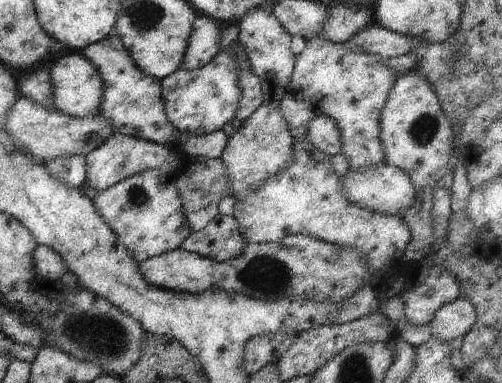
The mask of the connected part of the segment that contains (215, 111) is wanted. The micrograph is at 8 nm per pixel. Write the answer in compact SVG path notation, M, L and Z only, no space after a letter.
M233 47L227 50L220 50L210 63L197 70L187 70L178 68L174 73L161 79L161 96L164 102L164 109L168 121L180 131L190 132L194 135L206 135L213 131L221 130L225 123L235 118L239 99L241 98L241 89L239 88L239 75L242 70L250 70L250 63L246 57L240 58Z

